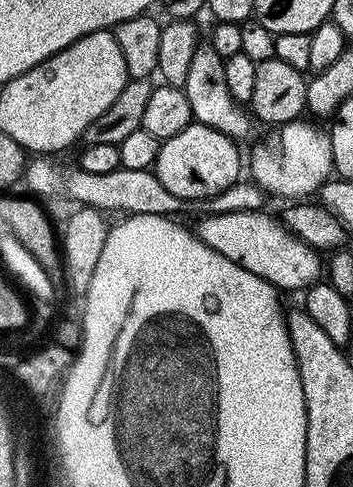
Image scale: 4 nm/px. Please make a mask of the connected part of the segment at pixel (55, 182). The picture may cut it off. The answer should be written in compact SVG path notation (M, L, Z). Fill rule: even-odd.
M41 156L30 161L25 171L25 183L36 197L47 200L47 192L71 192L72 196L77 196L77 204L81 206L98 209L102 212L115 210L120 214L139 215L161 215L183 216L179 214L195 214L194 216L206 216L208 214L228 214L229 211L253 211L263 210L267 194L255 182L251 180L241 180L211 198L181 198L173 196L163 184L161 184L154 171L143 169L125 169L119 167L111 173L98 175L89 173L81 168L81 176L69 176L65 174L65 186L61 180L61 174L65 172L65 164L55 163L54 159Z

